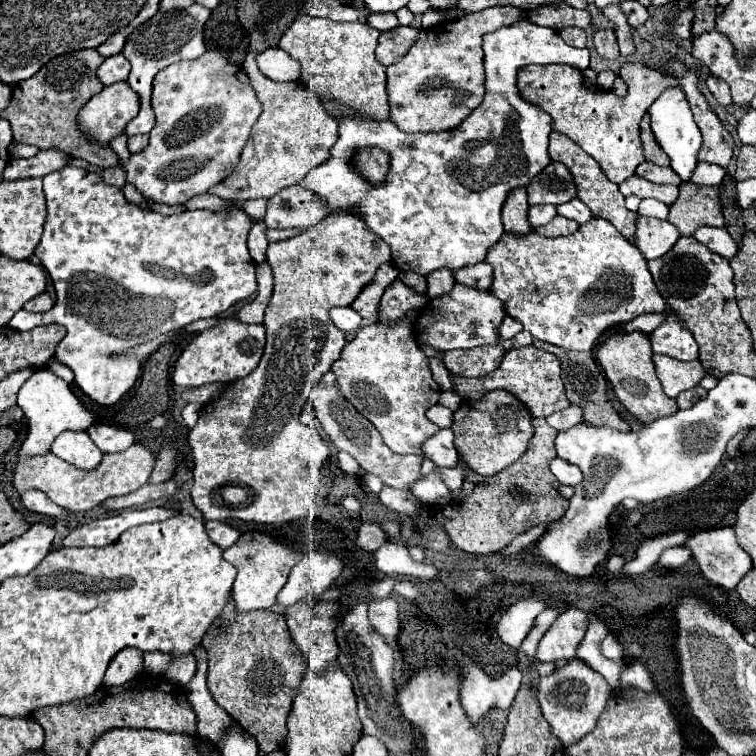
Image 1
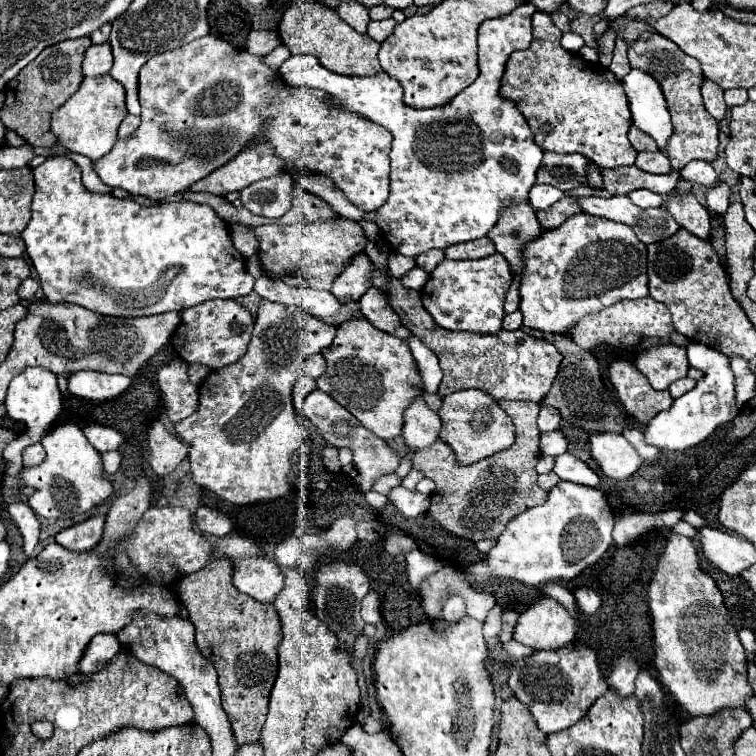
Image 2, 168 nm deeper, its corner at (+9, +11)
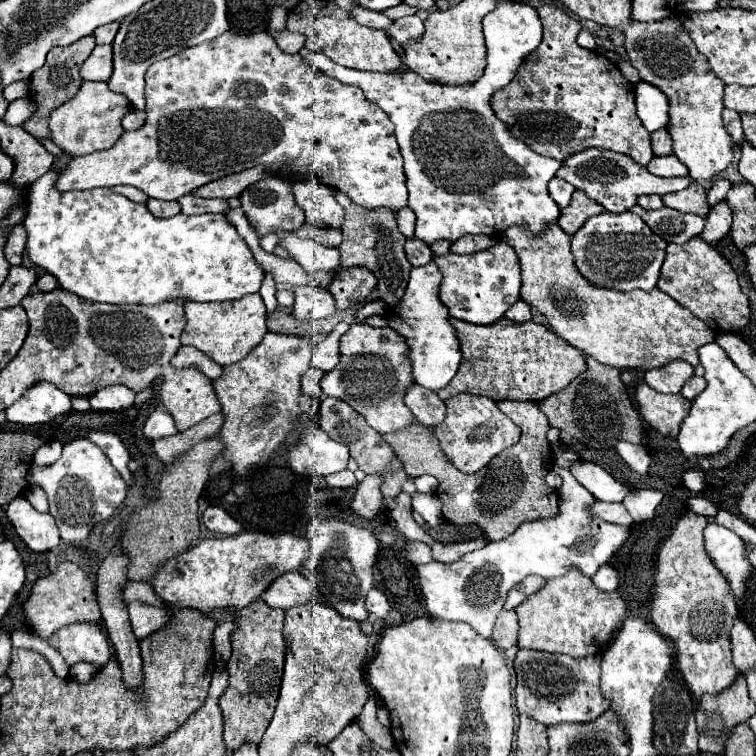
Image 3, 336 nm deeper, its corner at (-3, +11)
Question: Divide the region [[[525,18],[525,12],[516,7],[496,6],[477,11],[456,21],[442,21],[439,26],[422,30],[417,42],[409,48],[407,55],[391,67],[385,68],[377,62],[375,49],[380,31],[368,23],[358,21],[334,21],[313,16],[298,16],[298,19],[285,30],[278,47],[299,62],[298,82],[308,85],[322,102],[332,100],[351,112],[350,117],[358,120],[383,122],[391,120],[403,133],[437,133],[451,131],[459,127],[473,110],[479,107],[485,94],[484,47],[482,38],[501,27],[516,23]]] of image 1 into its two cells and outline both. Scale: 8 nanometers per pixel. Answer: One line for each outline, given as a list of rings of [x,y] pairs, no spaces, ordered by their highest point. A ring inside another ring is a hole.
[[[496,6],[456,21],[422,30],[407,55],[386,68],[389,118],[403,133],[437,133],[459,127],[479,107],[485,94],[482,38],[525,18],[516,7]]]
[[[298,16],[285,30],[278,47],[299,62],[298,82],[308,85],[322,102],[332,100],[351,112],[358,120],[388,120],[390,104],[386,92],[386,68],[377,62],[375,49],[380,31],[368,23],[358,21],[334,21],[313,16]]]

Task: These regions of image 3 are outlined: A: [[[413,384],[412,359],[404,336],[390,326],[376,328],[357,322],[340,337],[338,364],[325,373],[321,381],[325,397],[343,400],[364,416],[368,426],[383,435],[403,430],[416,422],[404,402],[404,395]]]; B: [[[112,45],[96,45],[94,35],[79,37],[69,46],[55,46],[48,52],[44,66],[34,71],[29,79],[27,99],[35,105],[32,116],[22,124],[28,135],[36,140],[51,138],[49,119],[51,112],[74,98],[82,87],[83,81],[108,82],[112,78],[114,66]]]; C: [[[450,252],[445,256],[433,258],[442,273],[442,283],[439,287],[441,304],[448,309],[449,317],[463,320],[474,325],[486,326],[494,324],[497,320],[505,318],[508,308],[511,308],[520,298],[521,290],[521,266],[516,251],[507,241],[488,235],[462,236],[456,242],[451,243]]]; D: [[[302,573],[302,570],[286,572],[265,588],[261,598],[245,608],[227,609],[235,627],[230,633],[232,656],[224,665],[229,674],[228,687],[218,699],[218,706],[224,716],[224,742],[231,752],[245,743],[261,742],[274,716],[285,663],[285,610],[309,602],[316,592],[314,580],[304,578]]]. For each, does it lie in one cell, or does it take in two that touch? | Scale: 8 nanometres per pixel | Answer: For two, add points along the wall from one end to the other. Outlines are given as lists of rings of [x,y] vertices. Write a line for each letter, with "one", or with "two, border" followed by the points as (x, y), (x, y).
A: one
B: two, border (96, 45), (79, 68), (79, 76), (83, 80)
C: two, border (500, 240), (490, 247), (474, 253), (459, 254), (450, 251)
D: two, border (260, 599), (263, 599), (272, 607), (279, 607), (284, 610)

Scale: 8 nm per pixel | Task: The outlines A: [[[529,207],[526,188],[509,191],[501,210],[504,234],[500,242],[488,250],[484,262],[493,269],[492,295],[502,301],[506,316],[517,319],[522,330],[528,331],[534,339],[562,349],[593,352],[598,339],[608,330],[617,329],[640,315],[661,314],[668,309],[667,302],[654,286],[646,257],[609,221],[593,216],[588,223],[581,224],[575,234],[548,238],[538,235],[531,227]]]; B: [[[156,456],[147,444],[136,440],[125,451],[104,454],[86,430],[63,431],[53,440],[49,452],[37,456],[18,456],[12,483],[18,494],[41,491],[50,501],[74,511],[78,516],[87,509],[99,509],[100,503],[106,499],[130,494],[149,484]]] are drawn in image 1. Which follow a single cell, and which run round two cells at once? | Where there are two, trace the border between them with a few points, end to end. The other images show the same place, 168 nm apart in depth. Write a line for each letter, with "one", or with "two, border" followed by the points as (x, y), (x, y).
A: two, border (534, 230), (525, 234), (504, 232)
B: two, border (50, 452), (82, 469), (92, 469), (100, 461), (103, 453)

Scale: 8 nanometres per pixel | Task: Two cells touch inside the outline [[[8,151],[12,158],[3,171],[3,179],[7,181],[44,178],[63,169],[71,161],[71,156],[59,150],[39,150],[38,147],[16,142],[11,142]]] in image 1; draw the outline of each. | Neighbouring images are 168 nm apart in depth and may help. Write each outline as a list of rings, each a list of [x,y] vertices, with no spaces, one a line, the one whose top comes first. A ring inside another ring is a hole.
[[[11,142],[8,151],[12,158],[30,158],[37,155],[40,150],[38,147],[31,145],[16,144],[16,142]]]
[[[40,150],[34,157],[11,158],[3,171],[3,179],[44,178],[53,171],[63,169],[69,161],[71,156],[59,150]]]

